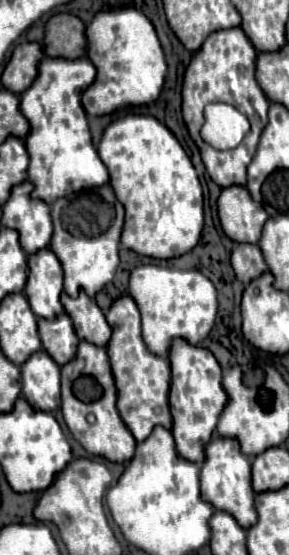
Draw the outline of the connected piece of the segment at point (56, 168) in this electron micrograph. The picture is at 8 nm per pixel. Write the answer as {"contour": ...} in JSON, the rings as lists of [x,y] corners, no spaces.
{"contour":[[[44,57],[36,81],[20,95],[20,111],[30,121],[30,133],[26,137],[26,151],[30,157],[28,179],[34,183],[32,195],[46,203],[72,191],[106,185],[110,179],[106,165],[92,145],[88,119],[80,103],[82,91],[94,77],[96,69],[86,57],[76,61]]]}

